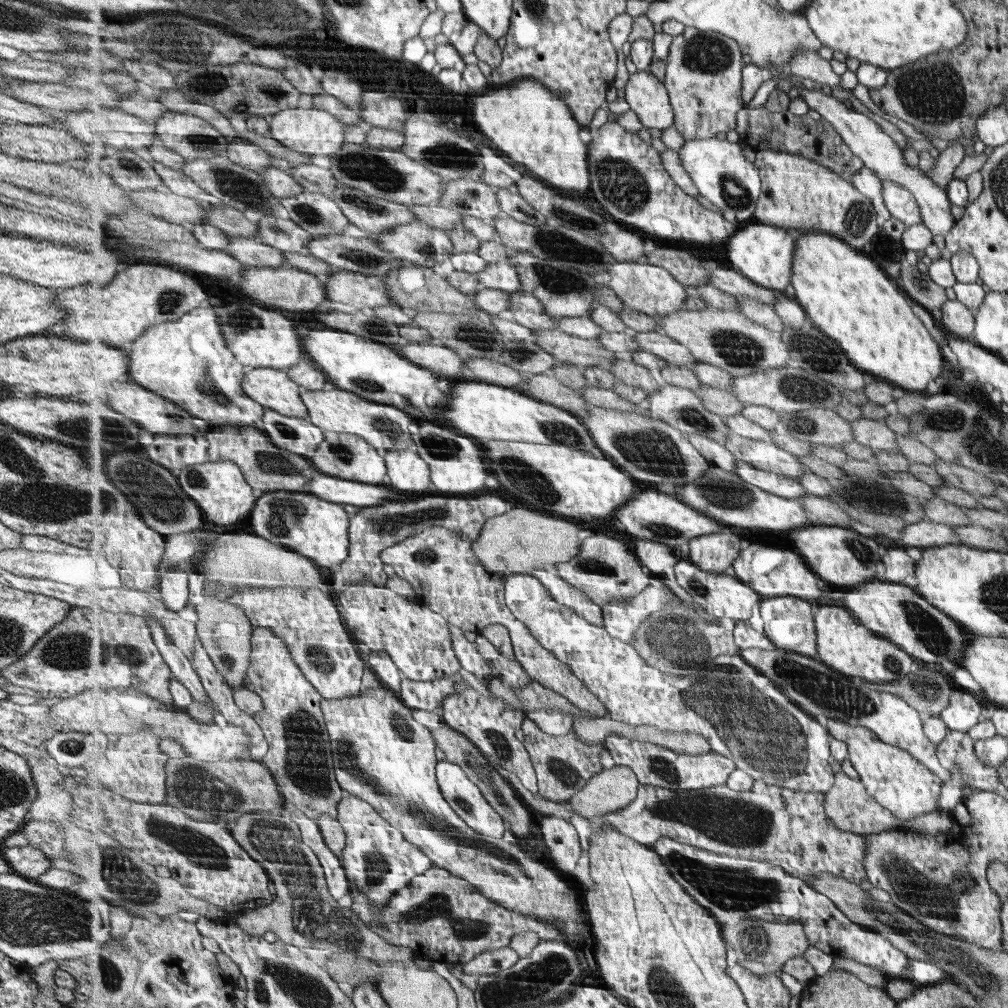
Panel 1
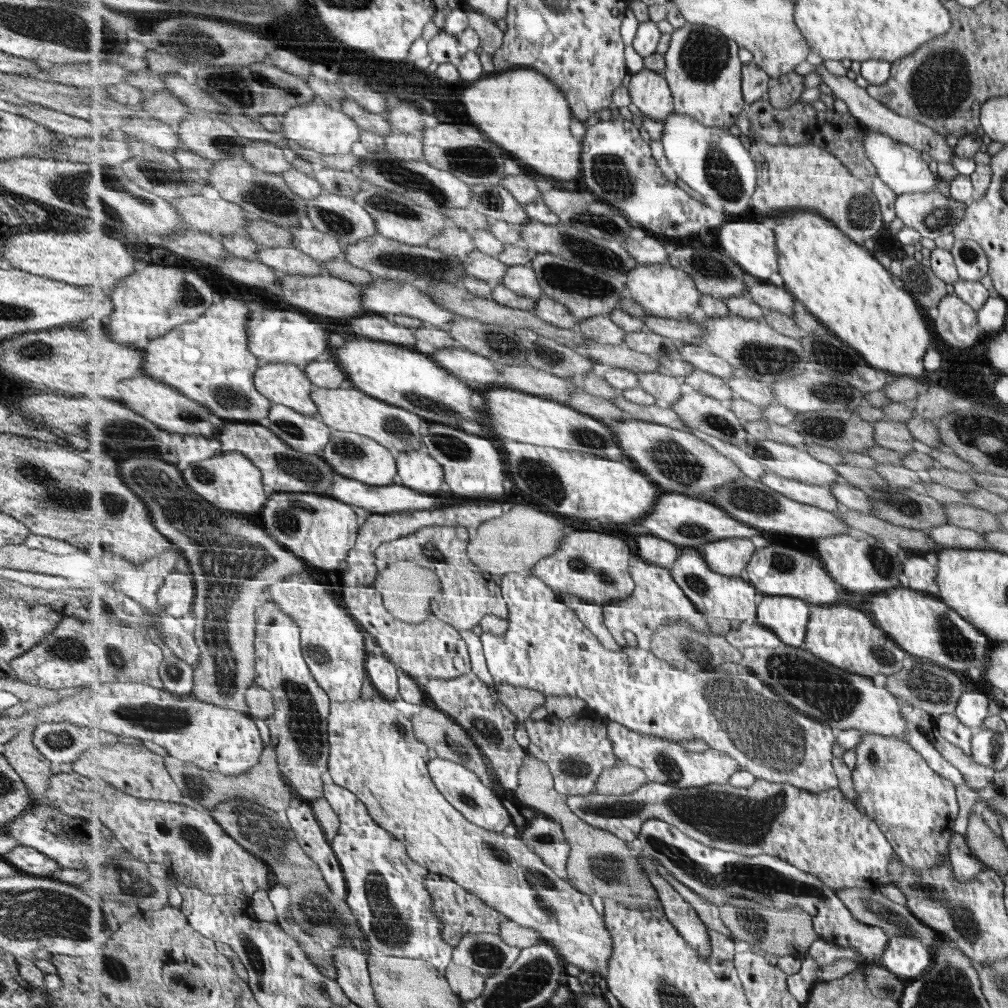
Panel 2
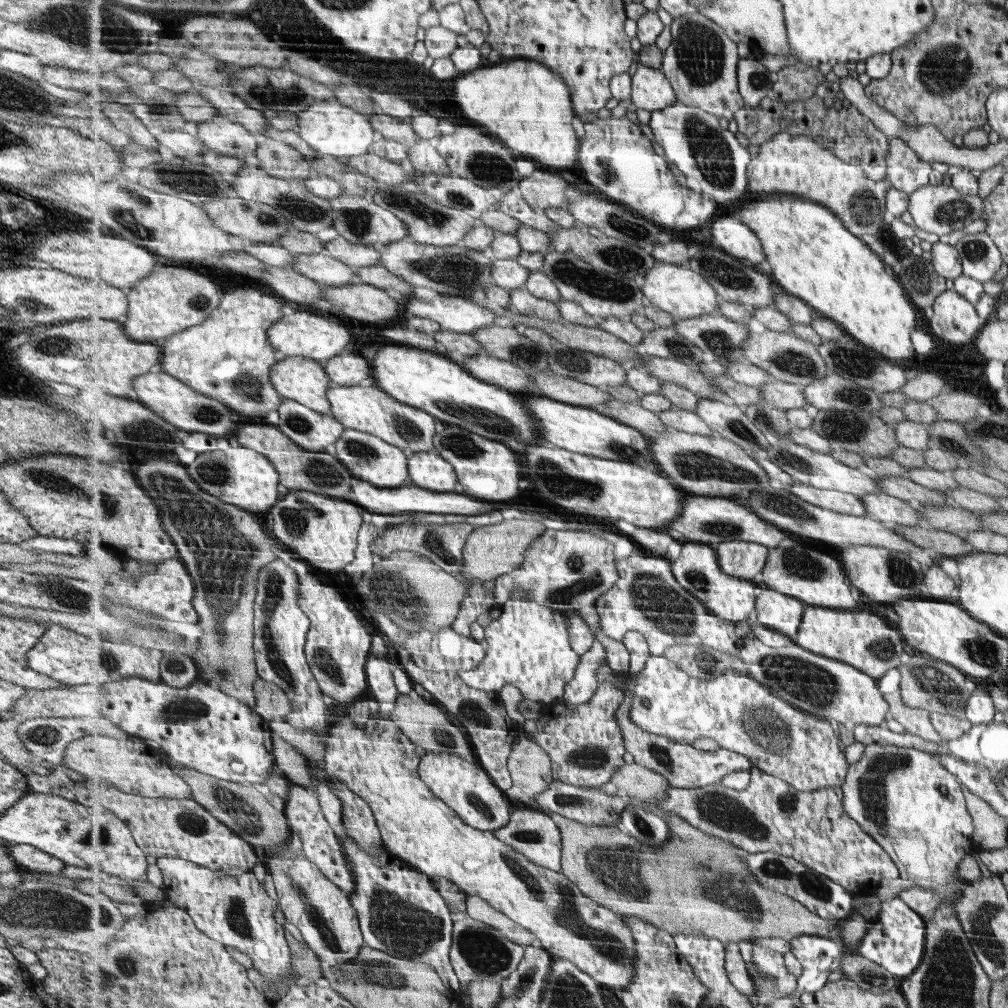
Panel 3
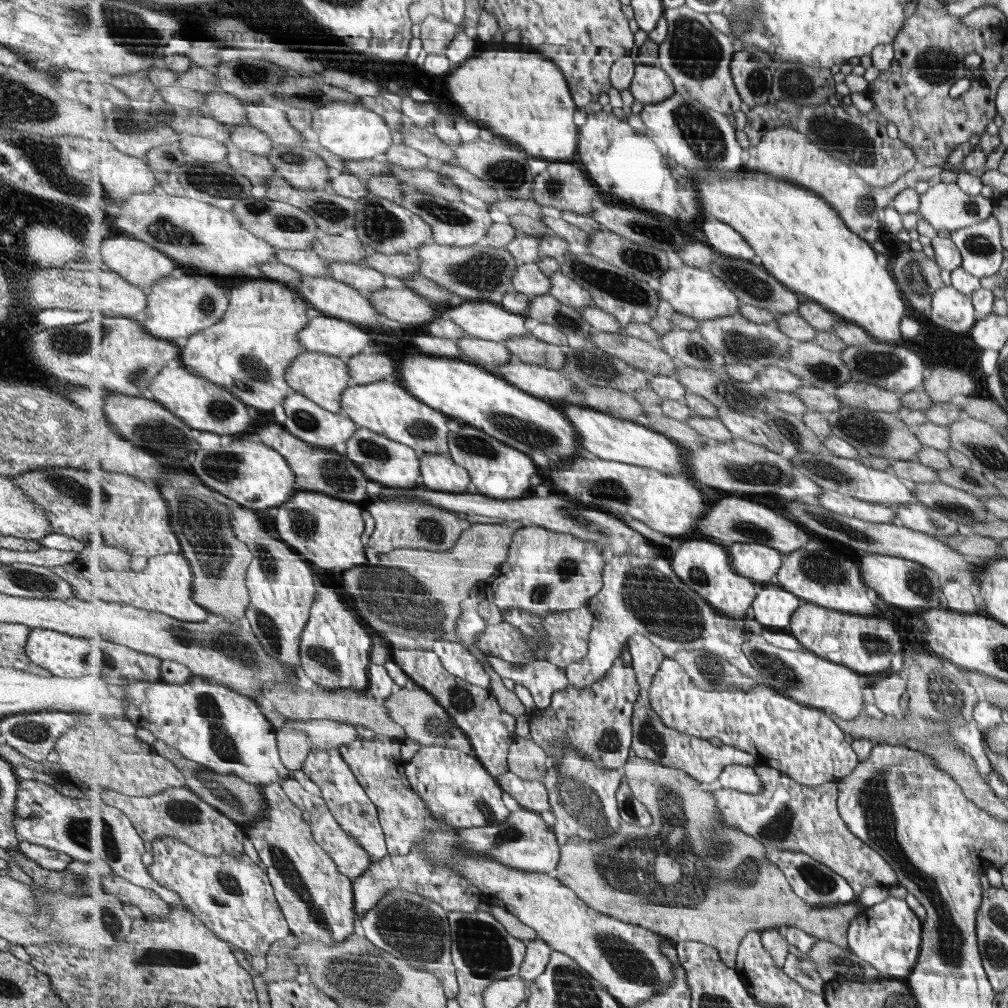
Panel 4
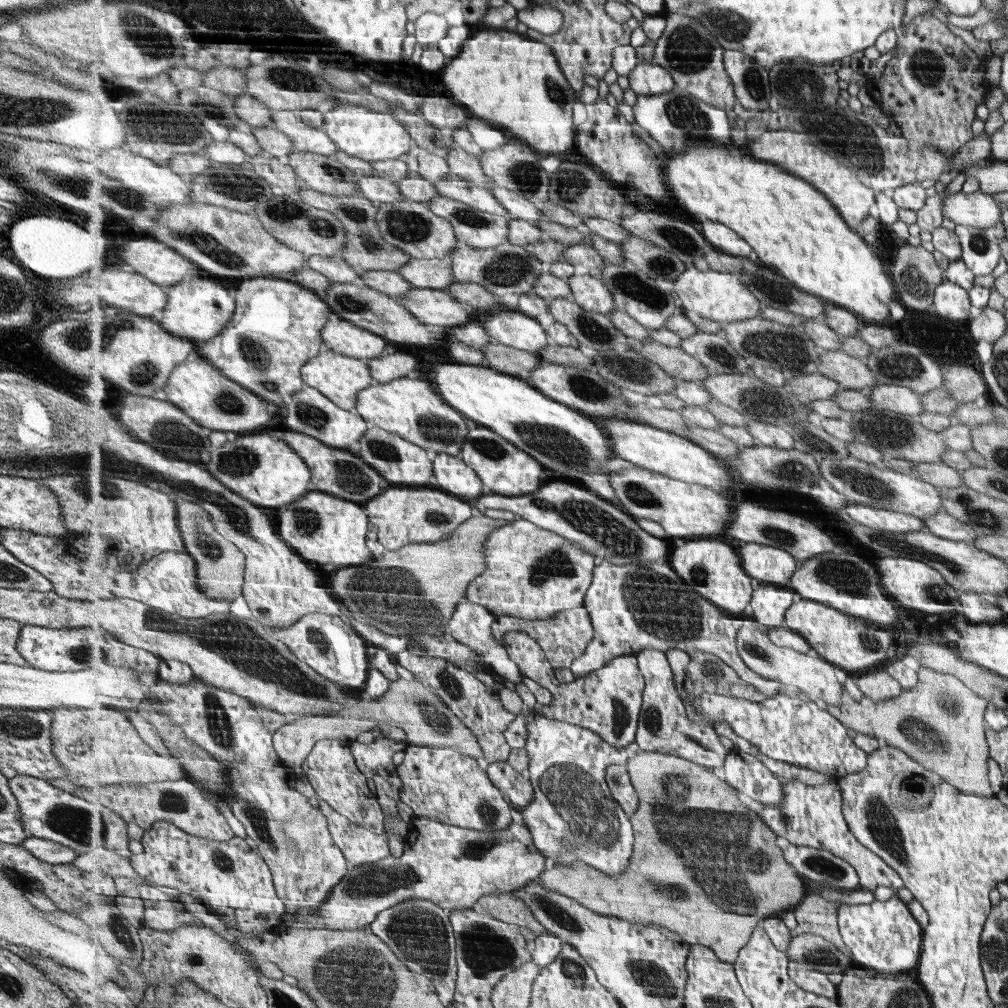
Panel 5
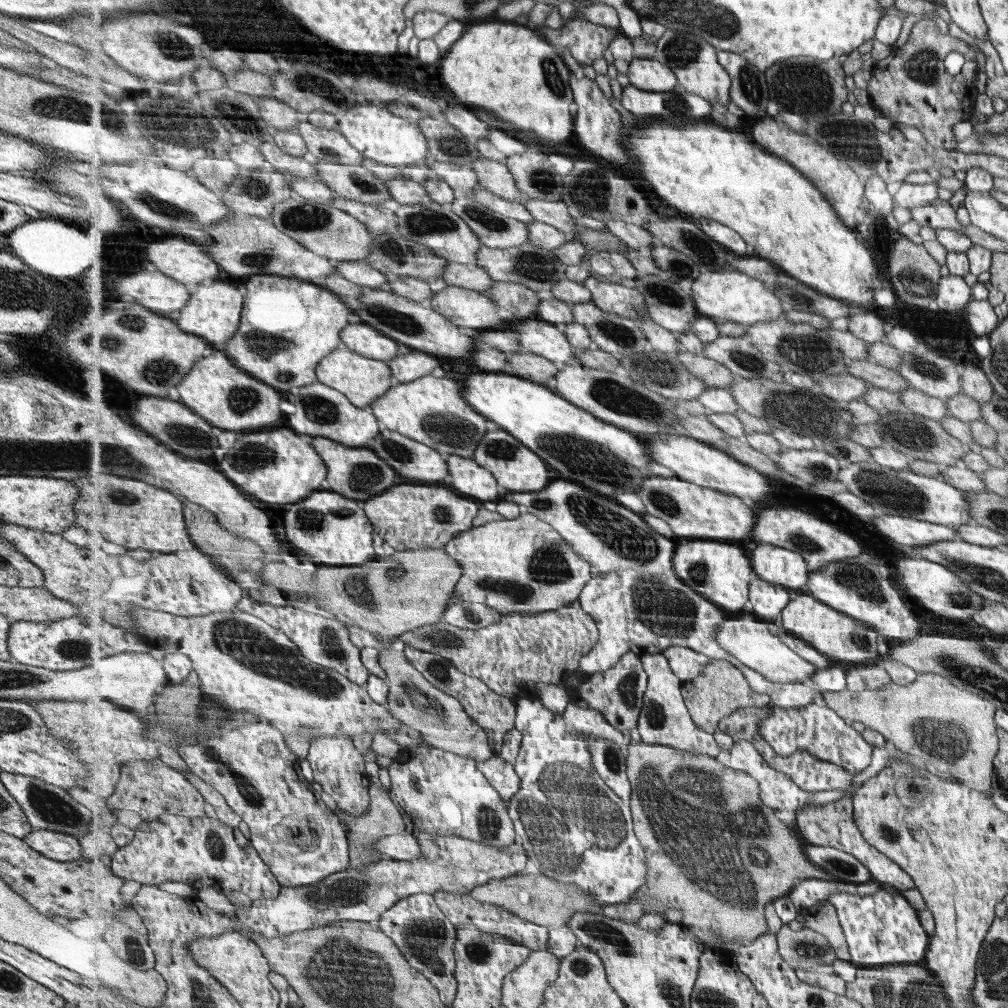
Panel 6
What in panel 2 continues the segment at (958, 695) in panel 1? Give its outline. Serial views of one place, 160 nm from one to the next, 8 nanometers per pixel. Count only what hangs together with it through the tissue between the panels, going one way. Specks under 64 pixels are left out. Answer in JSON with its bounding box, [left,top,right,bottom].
[953,688,987,728]

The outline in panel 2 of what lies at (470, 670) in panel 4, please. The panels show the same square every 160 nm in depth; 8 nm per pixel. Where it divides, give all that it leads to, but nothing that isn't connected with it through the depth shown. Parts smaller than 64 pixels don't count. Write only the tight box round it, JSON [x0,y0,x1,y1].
[480,573,841,793]

